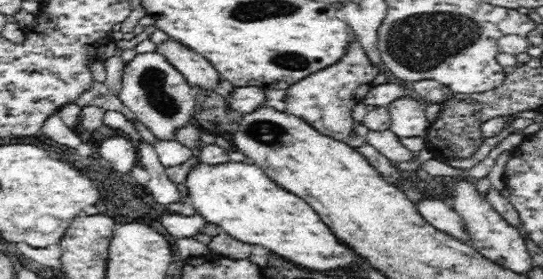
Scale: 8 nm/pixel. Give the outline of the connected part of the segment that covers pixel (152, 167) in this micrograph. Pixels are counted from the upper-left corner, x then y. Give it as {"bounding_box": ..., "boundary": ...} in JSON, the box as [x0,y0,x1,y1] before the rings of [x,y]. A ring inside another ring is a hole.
{"bounding_box":[138,143,182,209],"boundary":[[[140,143],[138,147],[138,157],[140,157],[140,165],[150,173],[150,181],[146,191],[150,193],[152,203],[158,203],[162,209],[166,209],[170,203],[178,203],[182,201],[182,195],[178,193],[176,185],[168,179],[166,175],[166,167],[162,165],[158,153],[154,147],[150,147],[148,143]]]}

